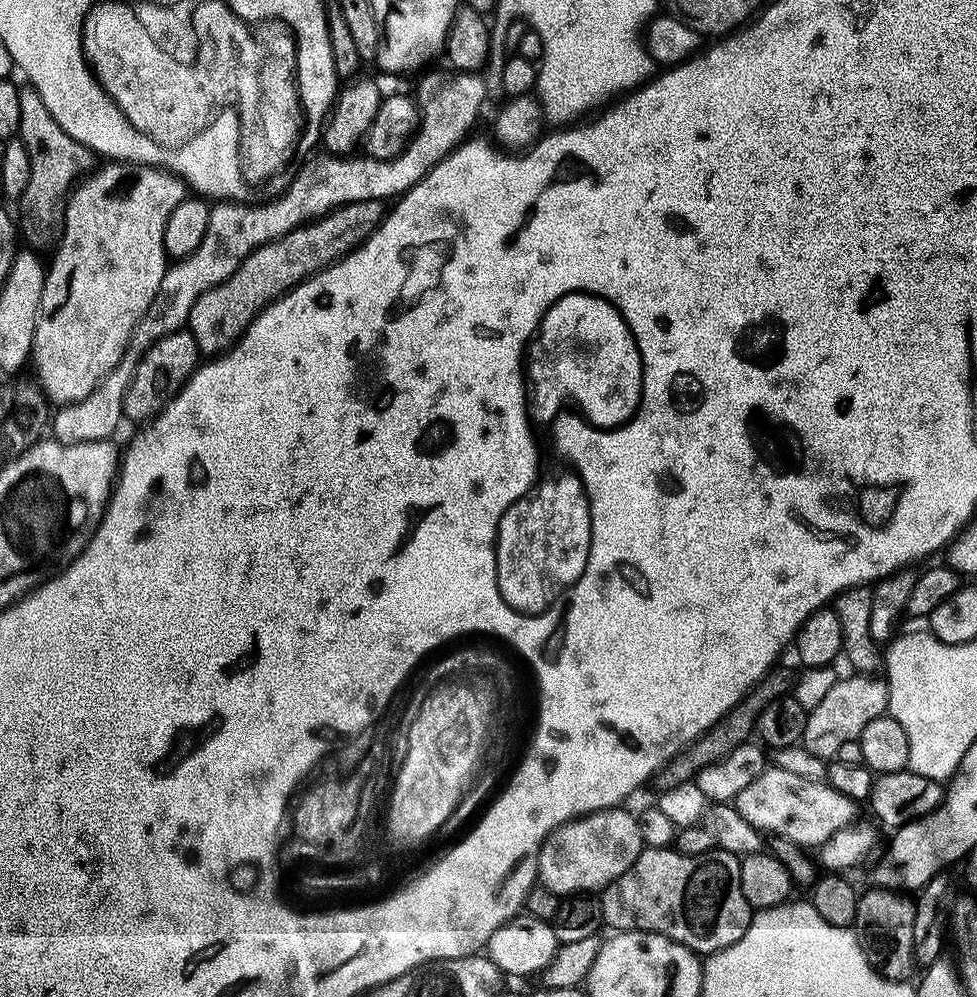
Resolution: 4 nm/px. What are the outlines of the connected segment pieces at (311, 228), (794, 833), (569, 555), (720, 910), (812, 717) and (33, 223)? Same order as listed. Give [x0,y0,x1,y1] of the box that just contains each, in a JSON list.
[[187,200,385,358],[734,766,858,850],[500,475,596,620],[600,847,754,958],[802,674,887,762],[18,88,98,250]]

